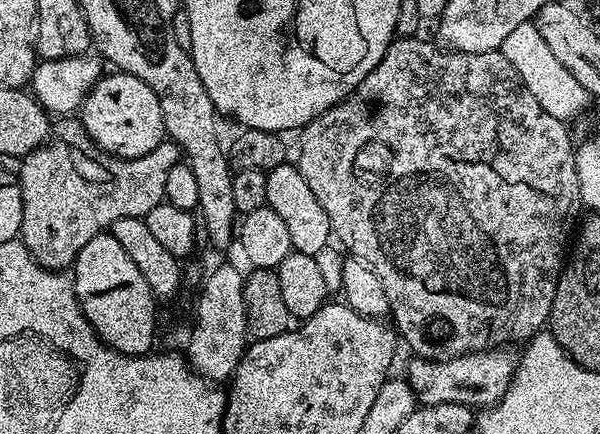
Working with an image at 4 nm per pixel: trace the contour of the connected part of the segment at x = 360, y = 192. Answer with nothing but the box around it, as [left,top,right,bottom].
[305,36,581,362]

